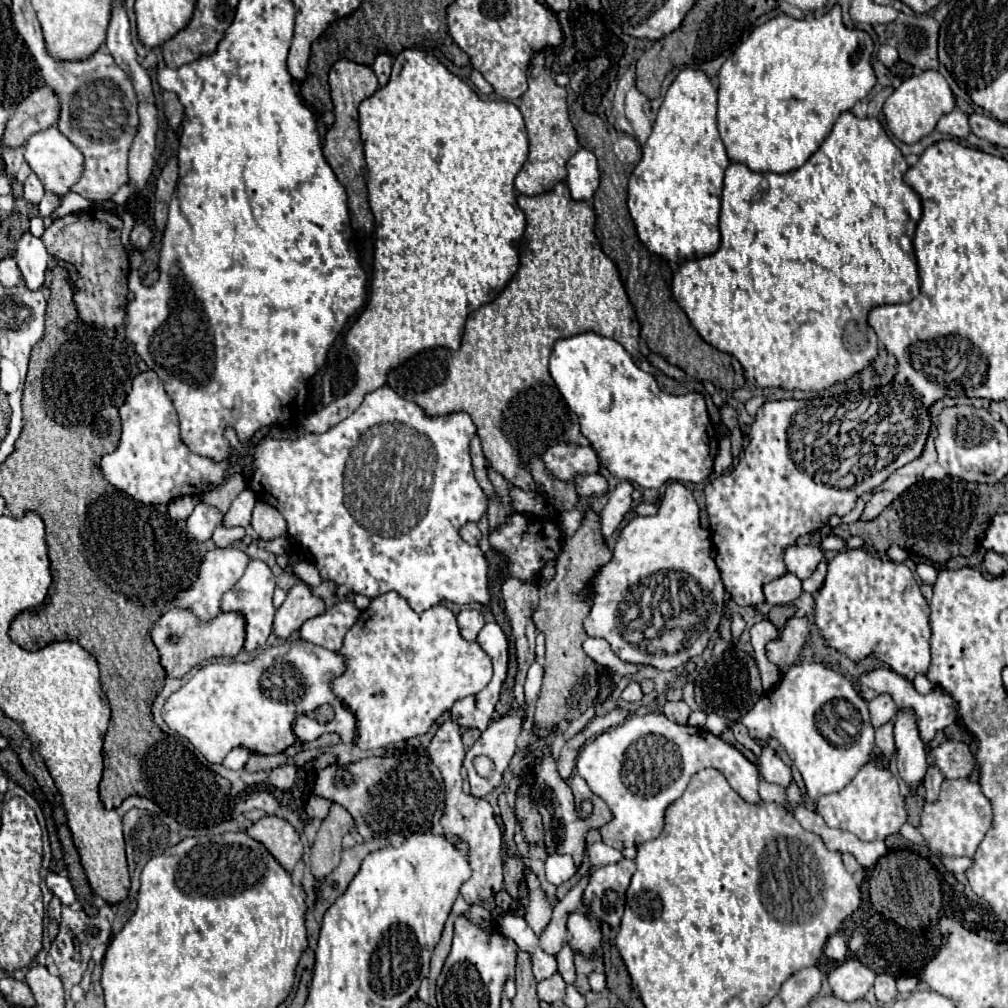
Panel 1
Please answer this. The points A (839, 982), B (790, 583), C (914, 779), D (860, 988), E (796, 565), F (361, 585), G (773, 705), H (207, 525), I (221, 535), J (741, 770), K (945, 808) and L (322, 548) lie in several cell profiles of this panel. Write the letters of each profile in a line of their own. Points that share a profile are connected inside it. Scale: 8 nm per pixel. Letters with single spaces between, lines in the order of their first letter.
A D
B
C
E
F L
G
H
I
J
K

